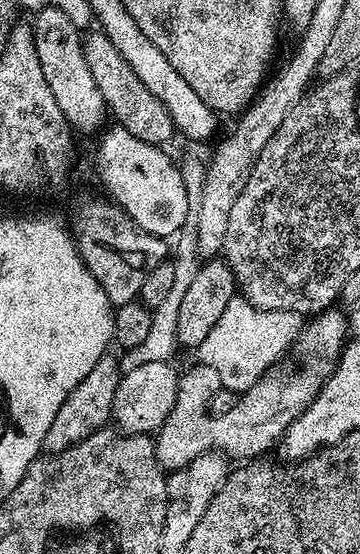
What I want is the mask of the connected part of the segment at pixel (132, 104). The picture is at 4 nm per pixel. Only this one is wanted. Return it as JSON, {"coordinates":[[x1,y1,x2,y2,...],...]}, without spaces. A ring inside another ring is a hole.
{"coordinates":[[98,29,88,30,83,35,83,52,85,61,89,61,89,73,93,73,93,81,97,81,97,89,101,89,101,97,107,103,110,118,118,126,129,129,129,133,133,133,133,137,146,143,152,143,154,147,158,148,162,148,163,143,169,142,171,138,176,138,177,132,173,117,169,117,169,109,165,109,165,105,161,105,161,101,157,101,157,97,153,97,153,93,149,93,149,88,141,82,141,77,137,77,137,73,133,73,129,61,125,61,125,57,121,57,121,53,117,53,117,45,113,45,113,41,109,41,107,35]]}

